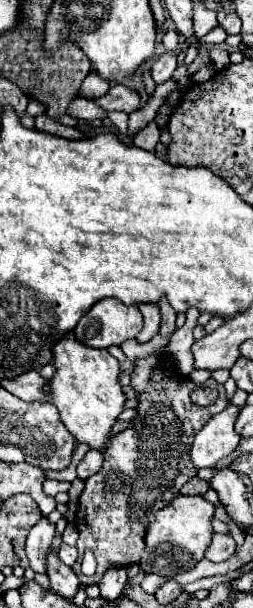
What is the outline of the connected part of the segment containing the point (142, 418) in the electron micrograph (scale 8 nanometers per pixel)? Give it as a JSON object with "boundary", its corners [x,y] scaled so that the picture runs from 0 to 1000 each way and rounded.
{"boundary":[[[573,587],[549,590],[534,597],[526,607],[526,620],[518,620],[518,633],[557,643],[549,646],[549,683],[534,686],[534,702],[478,709],[447,719],[447,725],[431,725],[423,742],[415,742],[415,758],[407,768],[383,781],[352,785],[336,791],[336,808],[312,817],[312,837],[304,837],[304,873],[312,873],[312,887],[304,887],[304,906],[328,916],[336,903],[360,903],[375,910],[383,919],[383,942],[368,949],[344,949],[320,942],[320,923],[304,919],[289,929],[289,939],[304,942],[312,956],[328,962],[360,962],[360,959],[391,959],[407,942],[439,933],[518,933],[557,926],[557,910],[573,906],[573,870],[581,863],[597,863],[613,857],[613,847],[628,837],[644,837],[652,831],[668,831],[668,824],[684,824],[684,817],[708,814],[708,804],[723,801],[723,794],[739,794],[763,781],[779,781],[779,771],[755,762],[747,752],[747,738],[763,729],[763,719],[794,709],[794,702],[858,679],[874,679],[897,669],[897,656],[881,646],[874,633],[842,633],[866,640],[866,653],[842,666],[794,669],[755,663],[755,633],[739,627],[708,627],[708,623],[660,623],[636,630],[597,630],[589,617],[597,610],[644,594],[644,587]]]}

